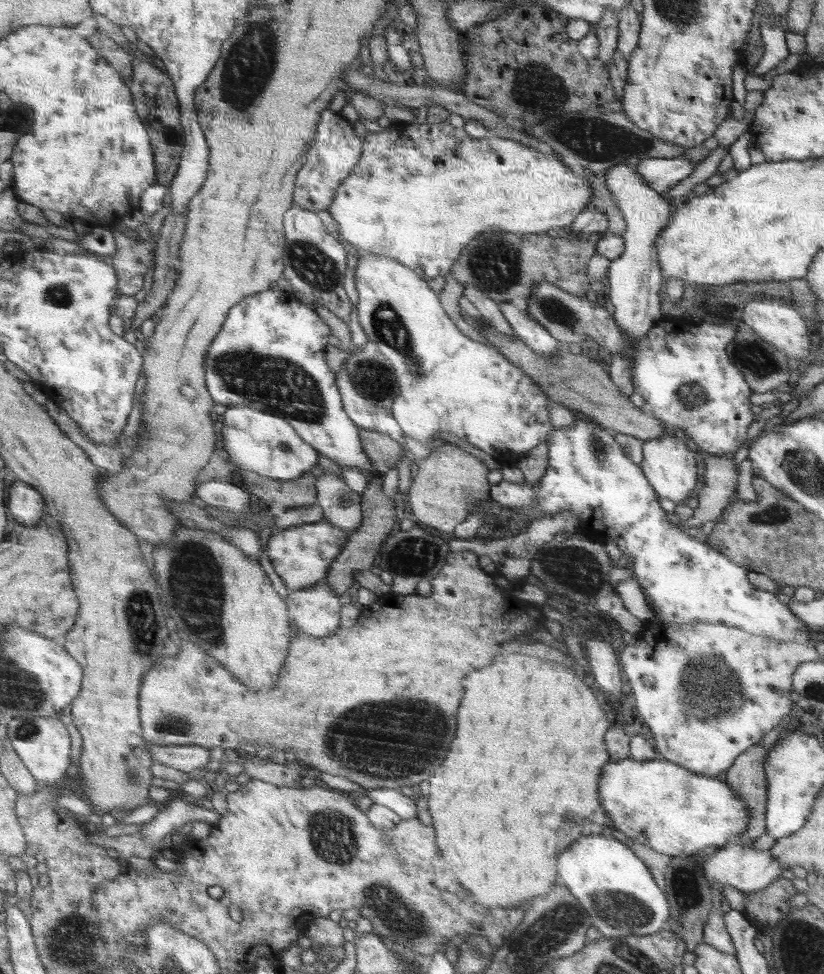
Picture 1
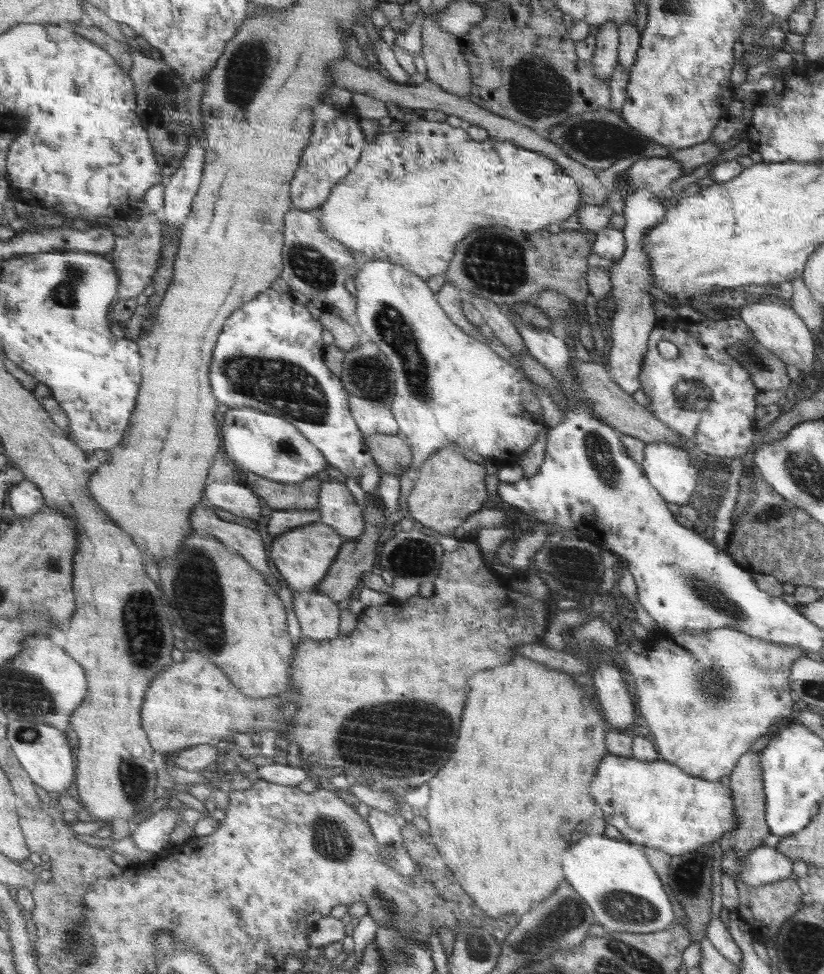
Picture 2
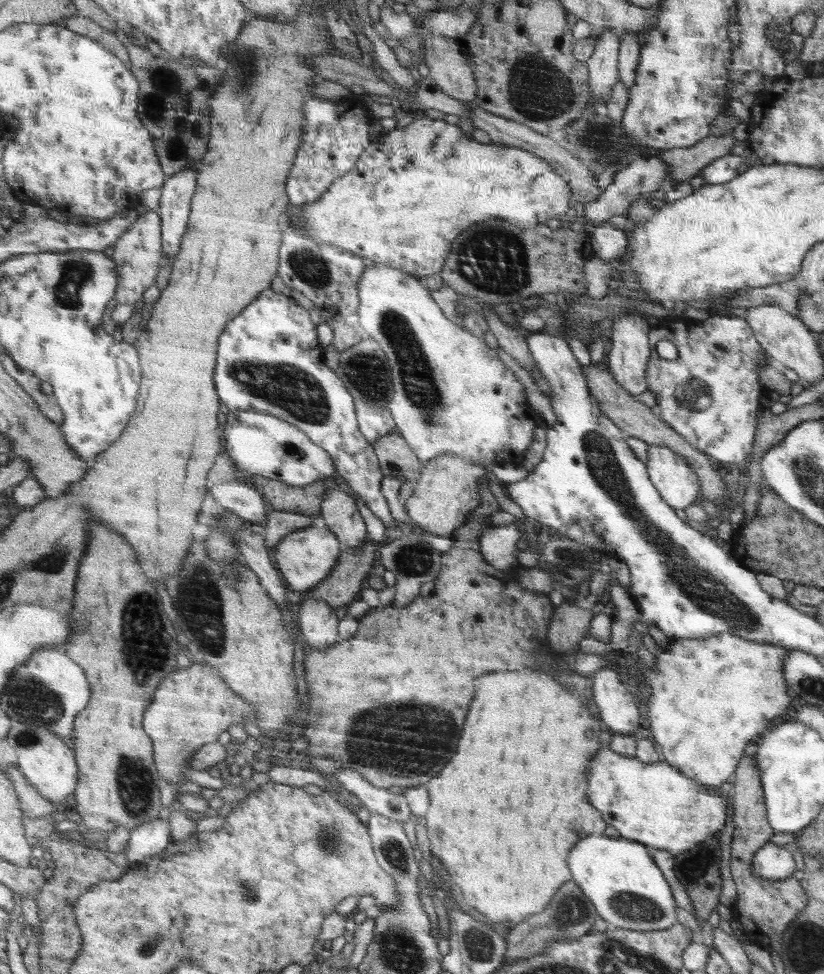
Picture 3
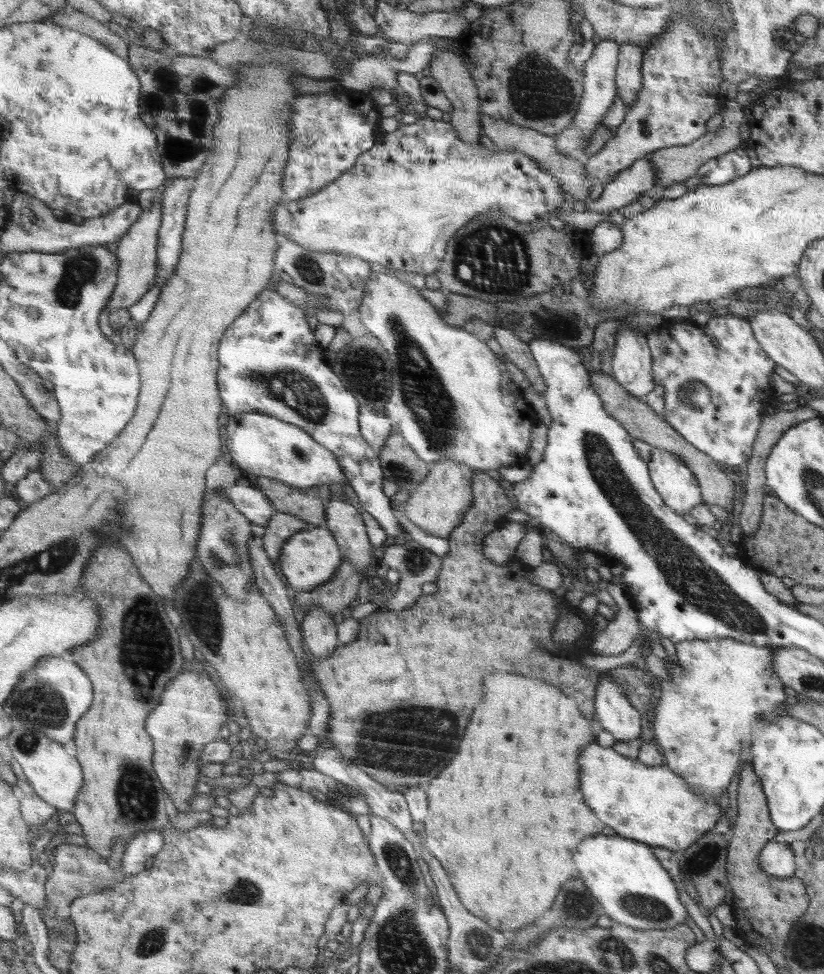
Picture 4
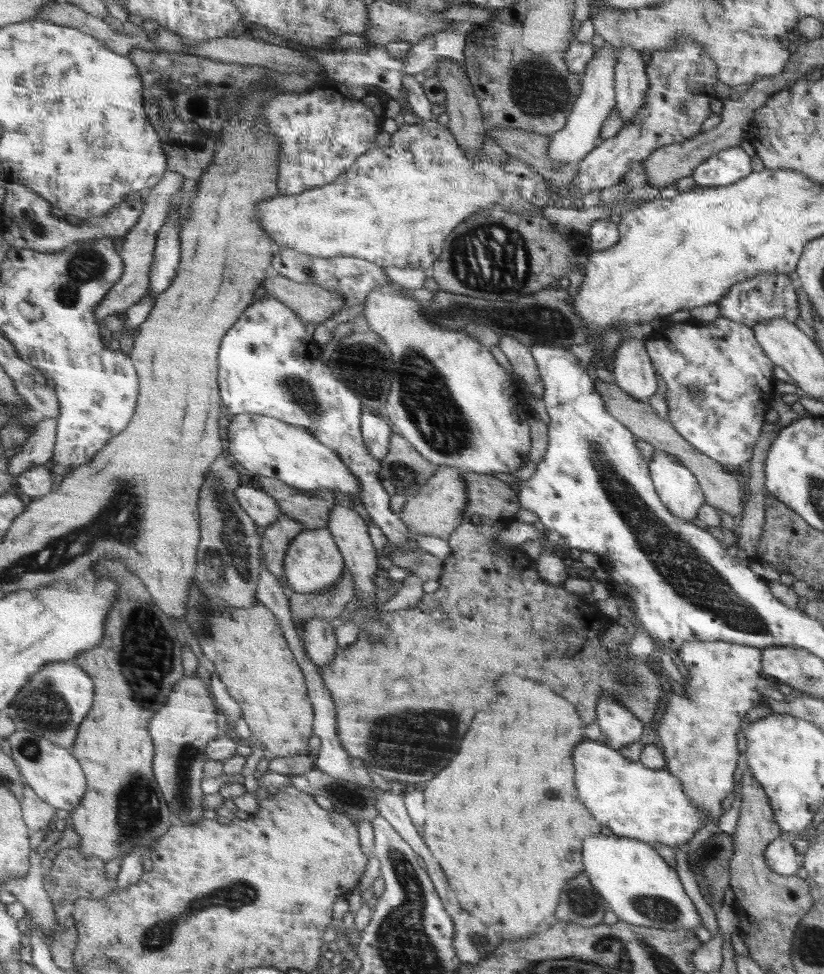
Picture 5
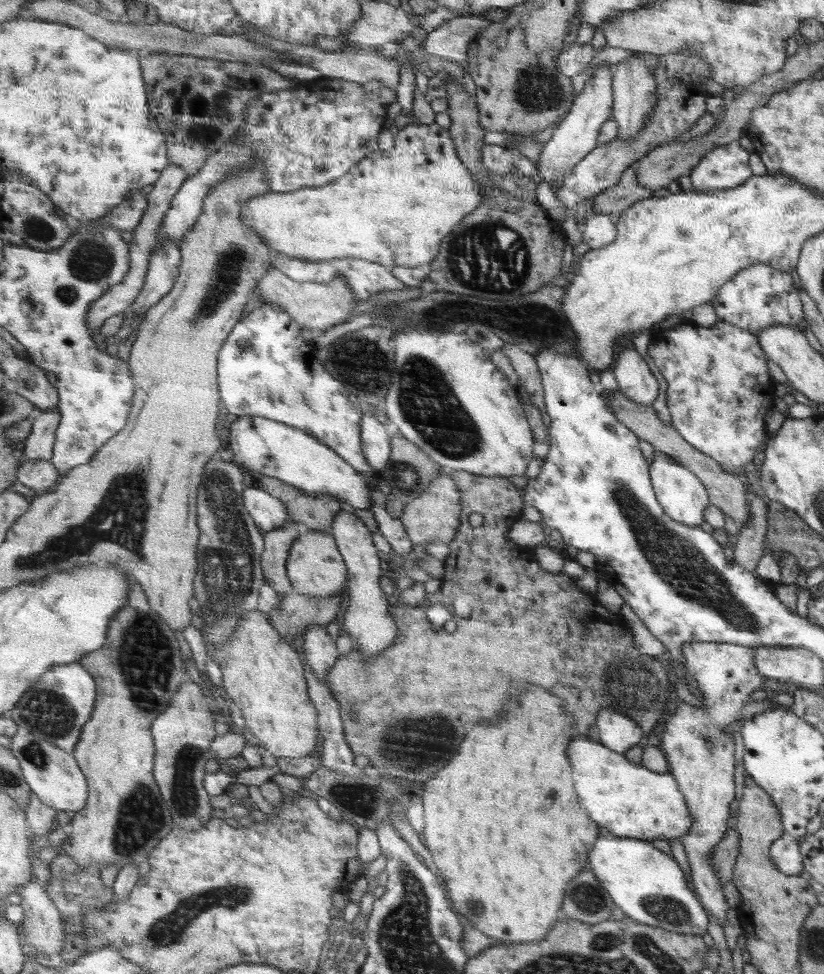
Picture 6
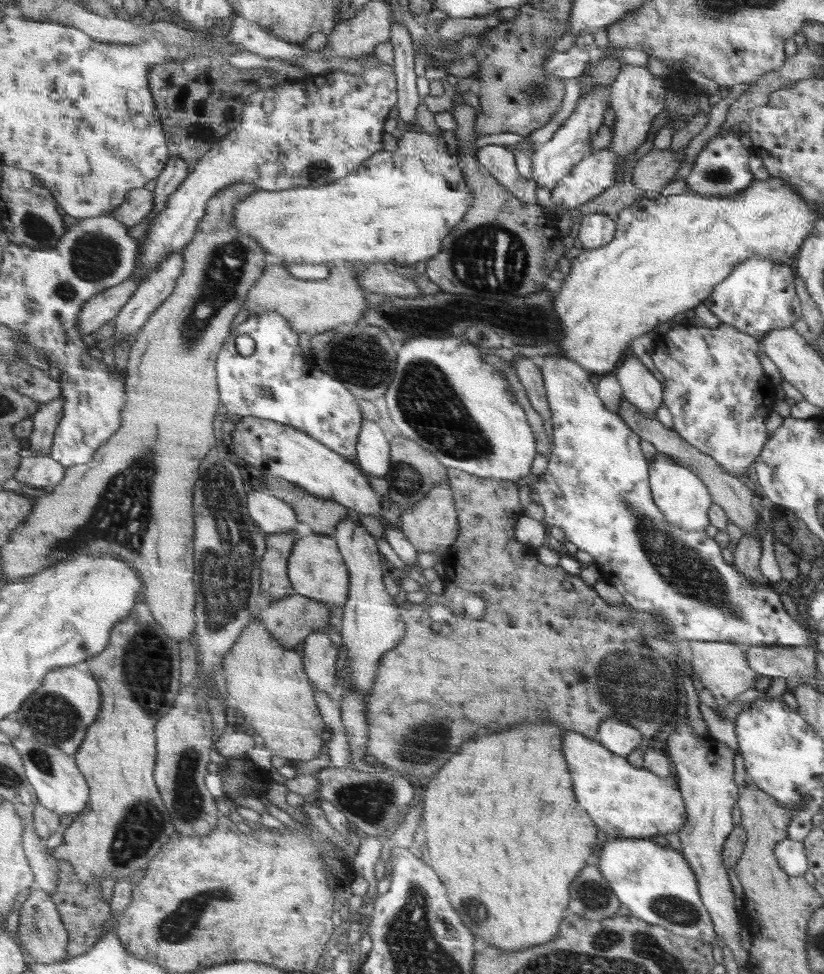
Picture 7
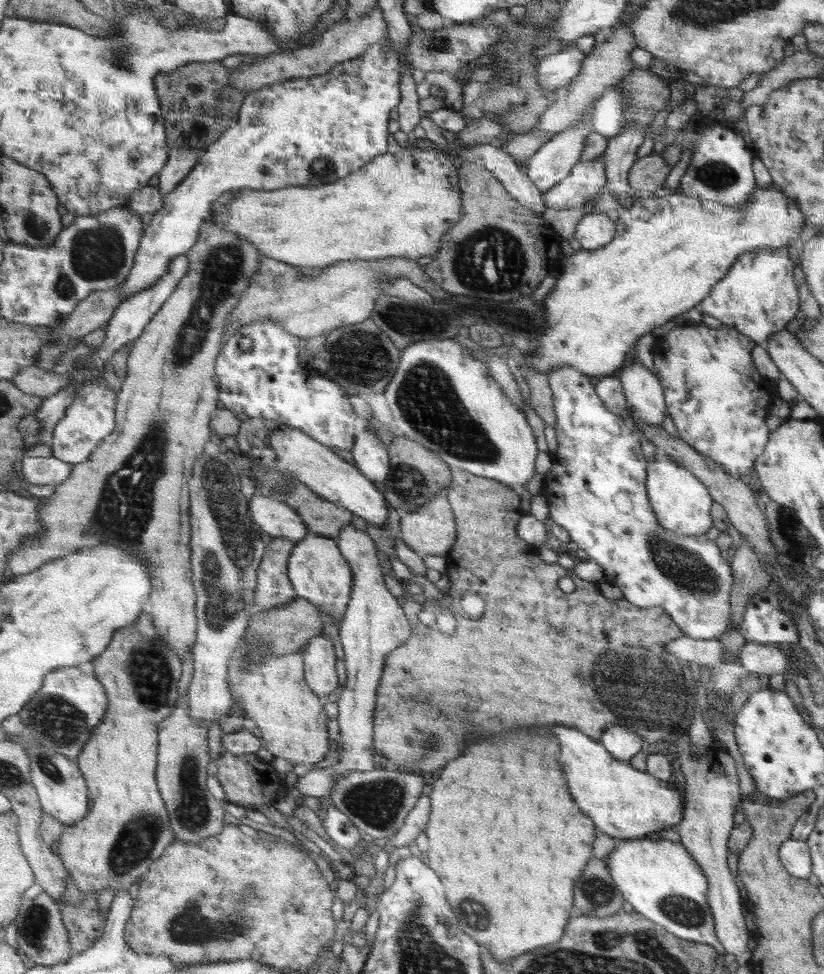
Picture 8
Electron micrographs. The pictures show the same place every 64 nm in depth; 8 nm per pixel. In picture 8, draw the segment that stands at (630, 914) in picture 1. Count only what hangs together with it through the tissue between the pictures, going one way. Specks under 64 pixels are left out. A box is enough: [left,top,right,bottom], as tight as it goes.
[605,838,722,952]

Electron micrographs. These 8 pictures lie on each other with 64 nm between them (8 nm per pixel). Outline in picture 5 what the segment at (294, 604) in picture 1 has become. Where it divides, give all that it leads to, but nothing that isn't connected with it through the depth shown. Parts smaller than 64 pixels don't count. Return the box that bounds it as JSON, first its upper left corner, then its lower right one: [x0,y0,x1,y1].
[303,618,336,668]

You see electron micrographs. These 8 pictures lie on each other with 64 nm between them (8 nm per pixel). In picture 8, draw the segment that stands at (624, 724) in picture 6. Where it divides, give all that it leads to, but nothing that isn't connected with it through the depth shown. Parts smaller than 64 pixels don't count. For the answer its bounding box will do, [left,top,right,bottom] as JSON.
[600,725,644,763]

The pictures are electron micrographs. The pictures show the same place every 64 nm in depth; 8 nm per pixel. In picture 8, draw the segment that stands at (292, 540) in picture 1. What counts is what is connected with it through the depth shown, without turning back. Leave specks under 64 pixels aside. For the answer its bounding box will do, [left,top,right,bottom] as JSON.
[288,534,353,622]

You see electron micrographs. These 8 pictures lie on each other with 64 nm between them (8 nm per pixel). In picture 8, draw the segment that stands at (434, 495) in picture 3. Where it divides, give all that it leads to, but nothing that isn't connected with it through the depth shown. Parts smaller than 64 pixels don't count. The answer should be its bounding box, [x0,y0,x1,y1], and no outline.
[399,490,457,558]

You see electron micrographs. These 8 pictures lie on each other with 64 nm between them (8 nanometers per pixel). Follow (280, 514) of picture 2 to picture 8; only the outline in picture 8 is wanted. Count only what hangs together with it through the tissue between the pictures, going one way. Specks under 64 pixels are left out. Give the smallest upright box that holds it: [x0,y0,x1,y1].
[254,537,297,611]

